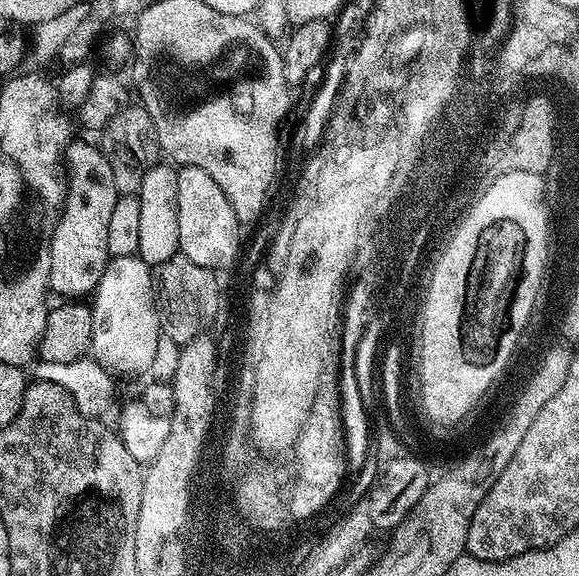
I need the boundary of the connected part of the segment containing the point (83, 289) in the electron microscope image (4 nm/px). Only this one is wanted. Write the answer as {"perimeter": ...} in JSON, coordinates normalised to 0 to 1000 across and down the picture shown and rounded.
{"perimeter":[[[117,247],[112,257],[112,337],[109,340],[109,359],[102,368],[102,380],[95,385],[95,403],[88,413],[88,472],[85,488],[88,490],[86,503],[95,505],[102,516],[150,516],[164,505],[169,490],[174,488],[176,476],[181,474],[183,460],[188,451],[185,434],[188,432],[188,382],[195,377],[195,356],[202,356],[206,347],[206,330],[202,321],[195,321],[195,293],[188,293],[188,280],[178,271],[176,260],[157,248]]]}

